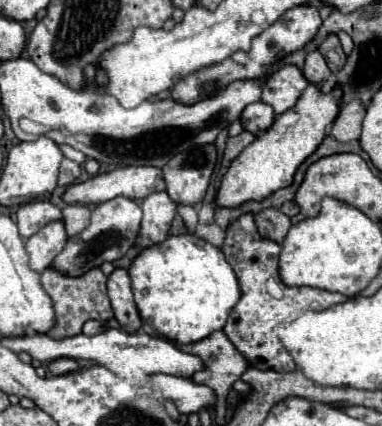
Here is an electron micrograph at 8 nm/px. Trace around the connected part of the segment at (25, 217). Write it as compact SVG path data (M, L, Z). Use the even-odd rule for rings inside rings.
M31 201L17 209L17 227L23 239L35 235L49 221L61 219L61 209L49 201Z

